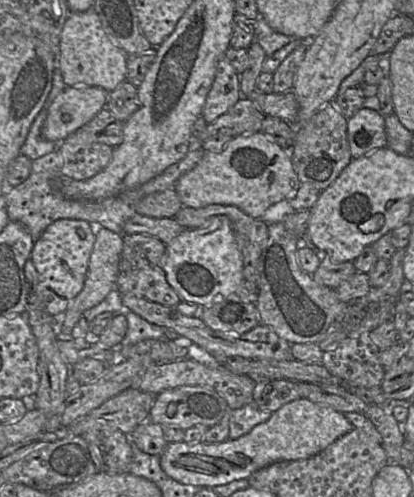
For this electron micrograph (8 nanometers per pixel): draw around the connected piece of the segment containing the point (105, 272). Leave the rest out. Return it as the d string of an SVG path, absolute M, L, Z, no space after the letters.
M104 227L101 228L100 231L98 231L95 235L96 239L90 255L83 289L76 296L76 298L71 303L69 303L64 312L54 316L56 321L53 323L53 328L56 336L58 336L61 332L61 325L63 320L67 320L70 334L75 324L83 316L84 311L99 304L105 299L111 290L117 288L117 279L119 275L119 265L121 253L123 250L124 237Z

